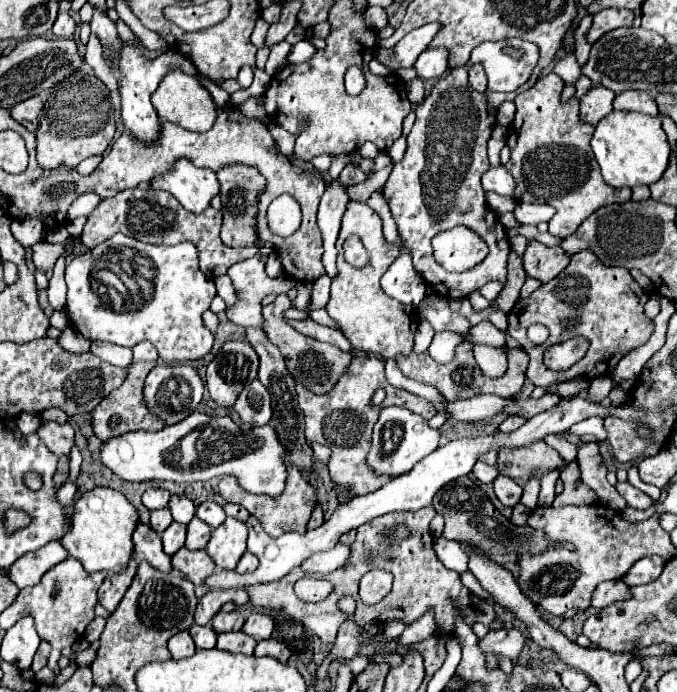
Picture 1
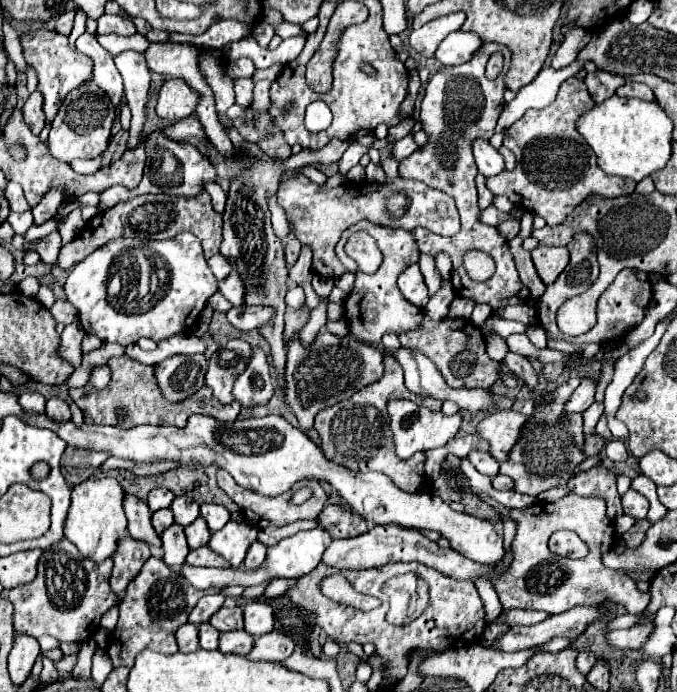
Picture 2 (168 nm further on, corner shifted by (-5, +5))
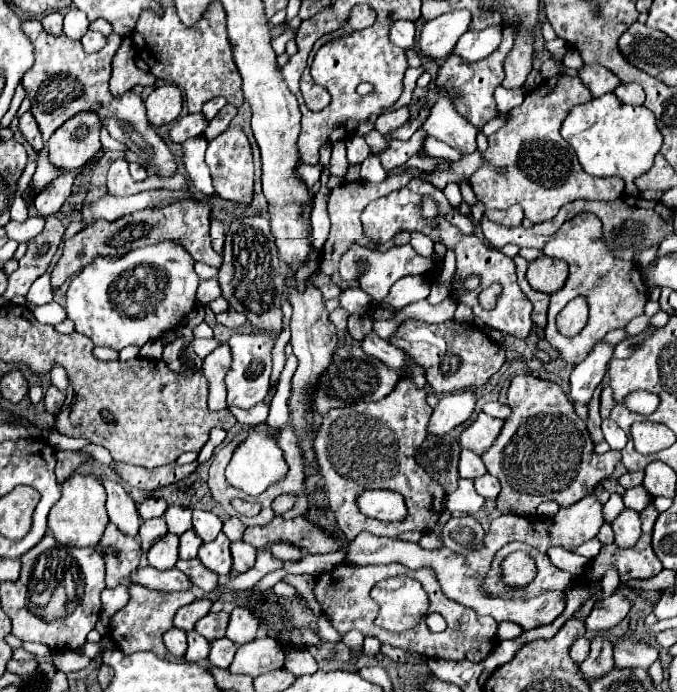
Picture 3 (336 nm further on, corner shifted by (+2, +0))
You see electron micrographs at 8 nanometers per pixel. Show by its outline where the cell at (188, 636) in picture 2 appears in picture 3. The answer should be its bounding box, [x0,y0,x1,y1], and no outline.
[163,627,187,657]

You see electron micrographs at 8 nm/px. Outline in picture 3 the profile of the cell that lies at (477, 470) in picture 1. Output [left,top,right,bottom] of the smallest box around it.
[459,449,485,479]

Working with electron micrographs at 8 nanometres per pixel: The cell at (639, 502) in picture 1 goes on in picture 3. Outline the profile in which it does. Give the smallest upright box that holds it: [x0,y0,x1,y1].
[613,509,641,547]

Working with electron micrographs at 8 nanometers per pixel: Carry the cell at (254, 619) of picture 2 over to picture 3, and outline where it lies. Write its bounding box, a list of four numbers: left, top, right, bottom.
[227,607,259,645]

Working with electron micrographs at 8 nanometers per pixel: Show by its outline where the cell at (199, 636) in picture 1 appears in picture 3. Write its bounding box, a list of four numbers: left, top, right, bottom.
[185,631,209,663]

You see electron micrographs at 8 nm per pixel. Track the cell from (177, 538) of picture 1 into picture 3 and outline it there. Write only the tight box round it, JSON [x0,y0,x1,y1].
[147,533,179,569]

